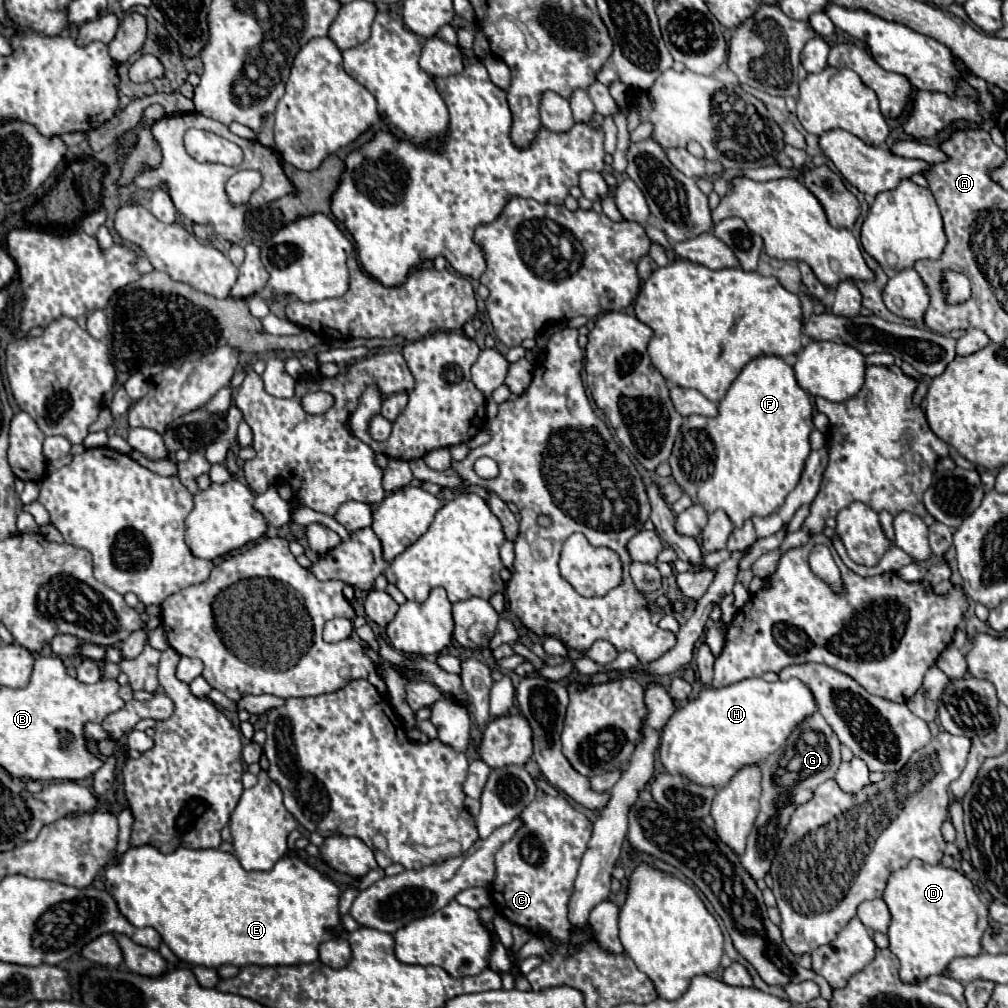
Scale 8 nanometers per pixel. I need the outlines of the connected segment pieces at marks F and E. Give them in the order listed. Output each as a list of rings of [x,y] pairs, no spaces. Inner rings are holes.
[[[762,355],[762,357],[758,357],[758,359],[752,359],[752,361],[742,369],[742,373],[732,381],[732,385],[730,385],[728,393],[726,393],[726,397],[718,403],[718,409],[720,409],[718,417],[690,415],[688,419],[684,419],[684,423],[682,423],[682,427],[680,427],[680,433],[678,433],[678,437],[676,437],[676,443],[674,443],[674,449],[672,449],[672,455],[670,455],[668,463],[670,463],[670,467],[672,467],[672,479],[684,489],[686,495],[690,495],[692,503],[702,505],[702,507],[706,509],[706,513],[712,513],[712,511],[716,511],[716,509],[726,511],[726,515],[730,517],[730,521],[732,521],[736,527],[740,527],[740,523],[744,523],[746,519],[752,519],[754,515],[758,515],[758,517],[768,517],[768,515],[772,515],[774,511],[778,511],[780,505],[784,503],[786,495],[798,485],[800,475],[802,475],[802,471],[804,471],[804,461],[806,461],[808,455],[810,455],[810,441],[808,441],[808,435],[810,435],[810,431],[814,429],[814,425],[812,425],[812,403],[810,403],[808,393],[806,393],[804,389],[798,387],[796,377],[794,377],[794,371],[792,371],[790,365],[786,365],[780,357]]]
[[[130,847],[120,865],[108,865],[106,871],[106,891],[112,893],[112,897],[116,899],[122,915],[136,927],[154,927],[160,937],[164,939],[164,943],[172,949],[172,953],[190,963],[190,965],[202,965],[202,967],[210,967],[216,969],[220,965],[236,965],[236,967],[246,967],[246,965],[258,965],[258,967],[276,967],[276,965],[300,965],[300,963],[314,963],[318,959],[318,947],[322,941],[334,939],[336,935],[344,933],[344,925],[340,921],[340,911],[338,911],[338,899],[340,899],[340,889],[320,871],[316,871],[314,867],[306,865],[302,859],[298,857],[282,857],[270,871],[246,871],[240,867],[236,855],[232,853],[222,853],[220,849],[186,849],[180,847],[174,853],[162,855],[160,851],[156,851],[154,847]]]

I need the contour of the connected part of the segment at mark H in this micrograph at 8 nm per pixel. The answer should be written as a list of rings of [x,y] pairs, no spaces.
[[[744,679],[722,689],[708,689],[670,717],[662,735],[660,761],[672,775],[684,775],[690,783],[720,789],[742,767],[764,763],[816,711],[814,695],[800,679],[776,683]]]

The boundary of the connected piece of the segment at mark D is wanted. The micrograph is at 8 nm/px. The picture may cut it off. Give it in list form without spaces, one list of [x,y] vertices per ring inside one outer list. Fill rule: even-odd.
[[[912,859],[904,869],[890,875],[884,901],[892,913],[892,923],[888,927],[890,951],[900,961],[900,979],[904,983],[916,983],[916,979],[928,979],[930,975],[946,975],[948,963],[954,957],[982,953],[980,941],[988,927],[988,907],[978,899],[974,885],[962,873],[942,865],[932,867],[920,859]]]

